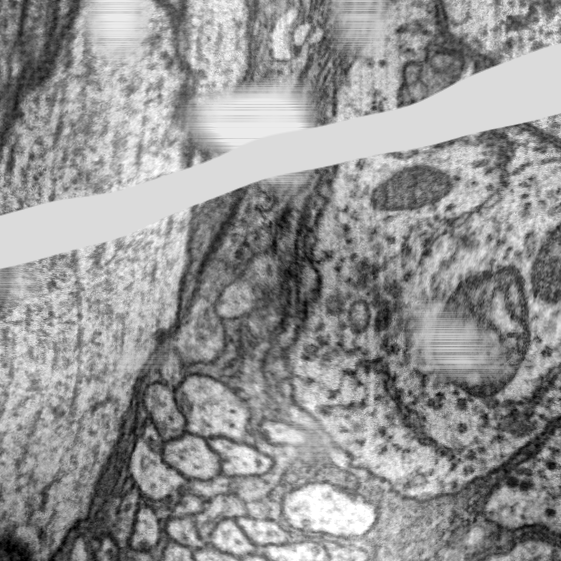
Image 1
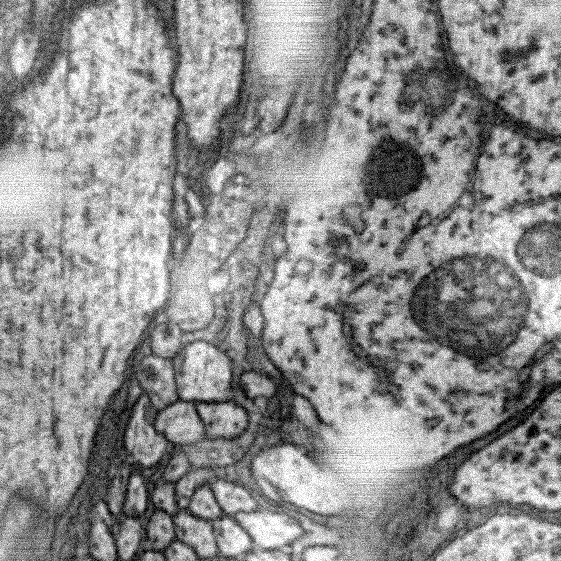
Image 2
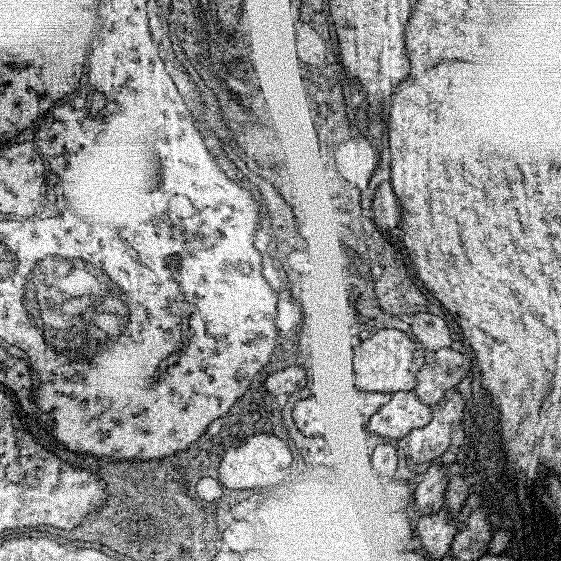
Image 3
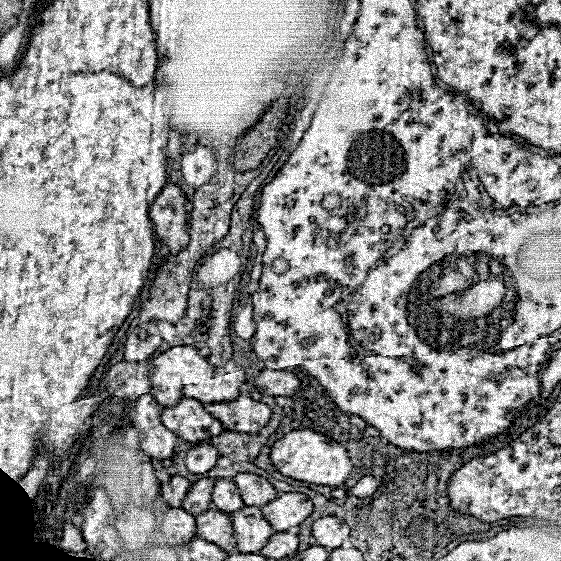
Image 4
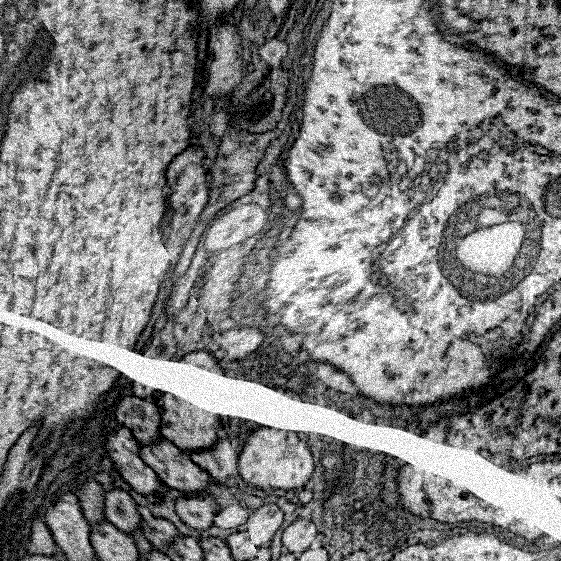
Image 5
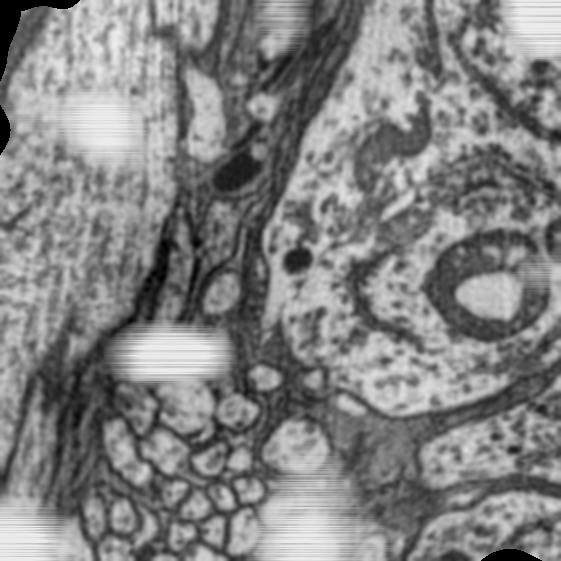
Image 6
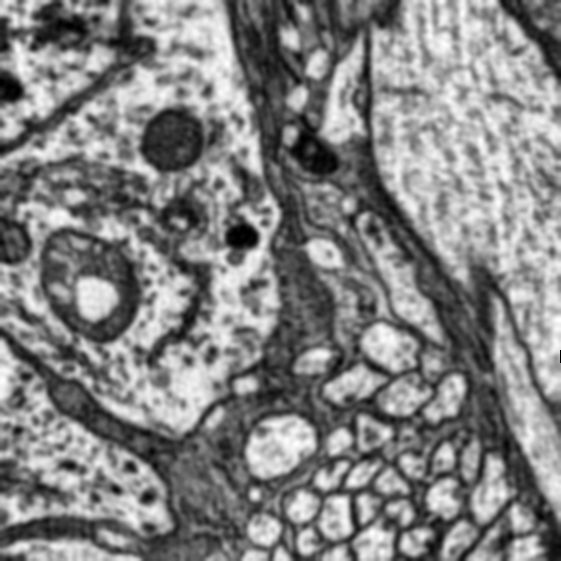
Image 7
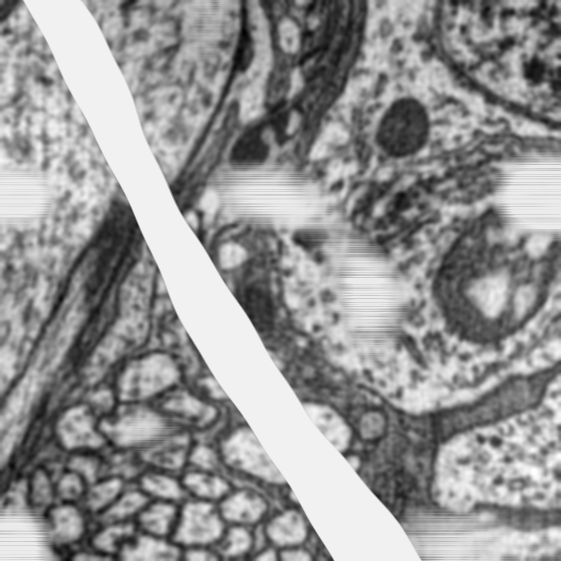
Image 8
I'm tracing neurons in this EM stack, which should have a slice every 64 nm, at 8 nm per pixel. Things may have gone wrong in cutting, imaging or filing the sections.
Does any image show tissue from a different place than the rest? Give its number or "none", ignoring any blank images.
none

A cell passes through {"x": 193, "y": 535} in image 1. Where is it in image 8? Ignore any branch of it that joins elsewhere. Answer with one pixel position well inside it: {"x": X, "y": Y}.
{"x": 101, "y": 495}

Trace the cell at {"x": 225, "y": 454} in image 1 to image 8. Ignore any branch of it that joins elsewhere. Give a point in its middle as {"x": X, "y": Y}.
{"x": 181, "y": 407}

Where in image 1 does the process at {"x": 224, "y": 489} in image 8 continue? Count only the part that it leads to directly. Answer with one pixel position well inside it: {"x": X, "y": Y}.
{"x": 261, "y": 532}

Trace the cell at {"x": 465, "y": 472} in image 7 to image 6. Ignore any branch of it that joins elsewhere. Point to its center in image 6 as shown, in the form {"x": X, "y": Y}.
{"x": 95, "y": 512}

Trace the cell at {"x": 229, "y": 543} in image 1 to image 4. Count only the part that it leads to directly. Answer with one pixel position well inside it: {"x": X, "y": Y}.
{"x": 227, "y": 500}

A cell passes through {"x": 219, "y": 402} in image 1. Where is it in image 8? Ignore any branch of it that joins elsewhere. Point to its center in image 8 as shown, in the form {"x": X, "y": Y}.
{"x": 142, "y": 380}

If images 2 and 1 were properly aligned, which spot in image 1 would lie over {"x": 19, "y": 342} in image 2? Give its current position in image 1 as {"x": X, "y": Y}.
{"x": 35, "y": 358}

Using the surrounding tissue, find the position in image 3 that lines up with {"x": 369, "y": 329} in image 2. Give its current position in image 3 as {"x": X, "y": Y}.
{"x": 164, "y": 337}

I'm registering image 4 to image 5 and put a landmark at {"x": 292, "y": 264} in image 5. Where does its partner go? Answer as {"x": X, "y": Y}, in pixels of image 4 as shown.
{"x": 265, "y": 312}

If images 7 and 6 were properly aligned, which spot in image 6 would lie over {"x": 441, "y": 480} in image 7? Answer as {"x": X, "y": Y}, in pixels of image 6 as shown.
{"x": 119, "y": 534}

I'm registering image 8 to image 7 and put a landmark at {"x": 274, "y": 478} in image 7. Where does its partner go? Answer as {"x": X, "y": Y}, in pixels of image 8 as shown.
{"x": 275, "y": 485}

